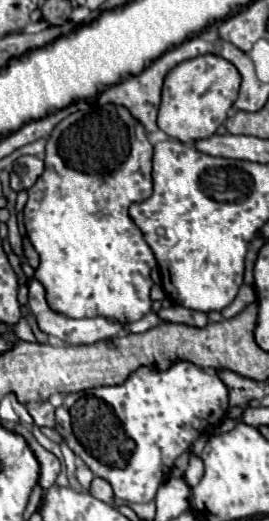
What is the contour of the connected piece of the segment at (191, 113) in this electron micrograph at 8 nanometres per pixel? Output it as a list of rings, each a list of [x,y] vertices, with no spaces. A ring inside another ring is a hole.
[[[199,55],[175,65],[163,79],[161,105],[157,125],[167,135],[181,143],[195,143],[197,139],[211,137],[217,127],[227,119],[227,111],[237,99],[241,75],[233,63],[219,55]]]

